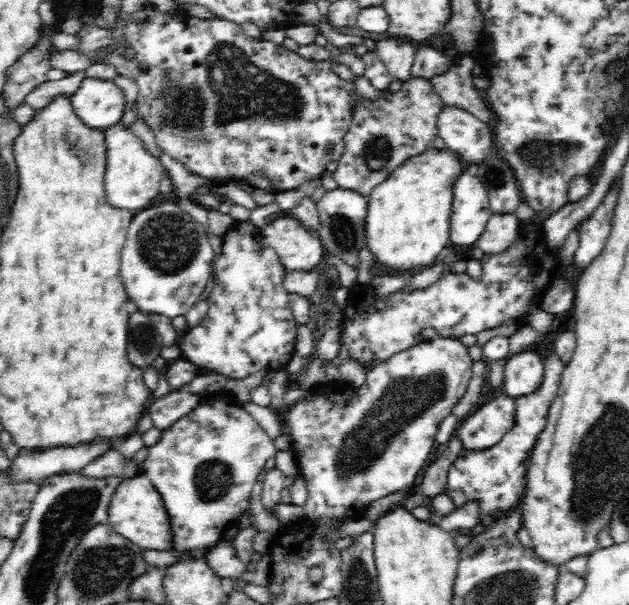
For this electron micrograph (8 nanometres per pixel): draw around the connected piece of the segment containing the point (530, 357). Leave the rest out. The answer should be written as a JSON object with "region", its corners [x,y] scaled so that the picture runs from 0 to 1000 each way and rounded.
{"region":[[[849,582],[816,585],[804,597],[798,645],[811,656],[833,656],[859,641],[868,618],[868,600]]]}

